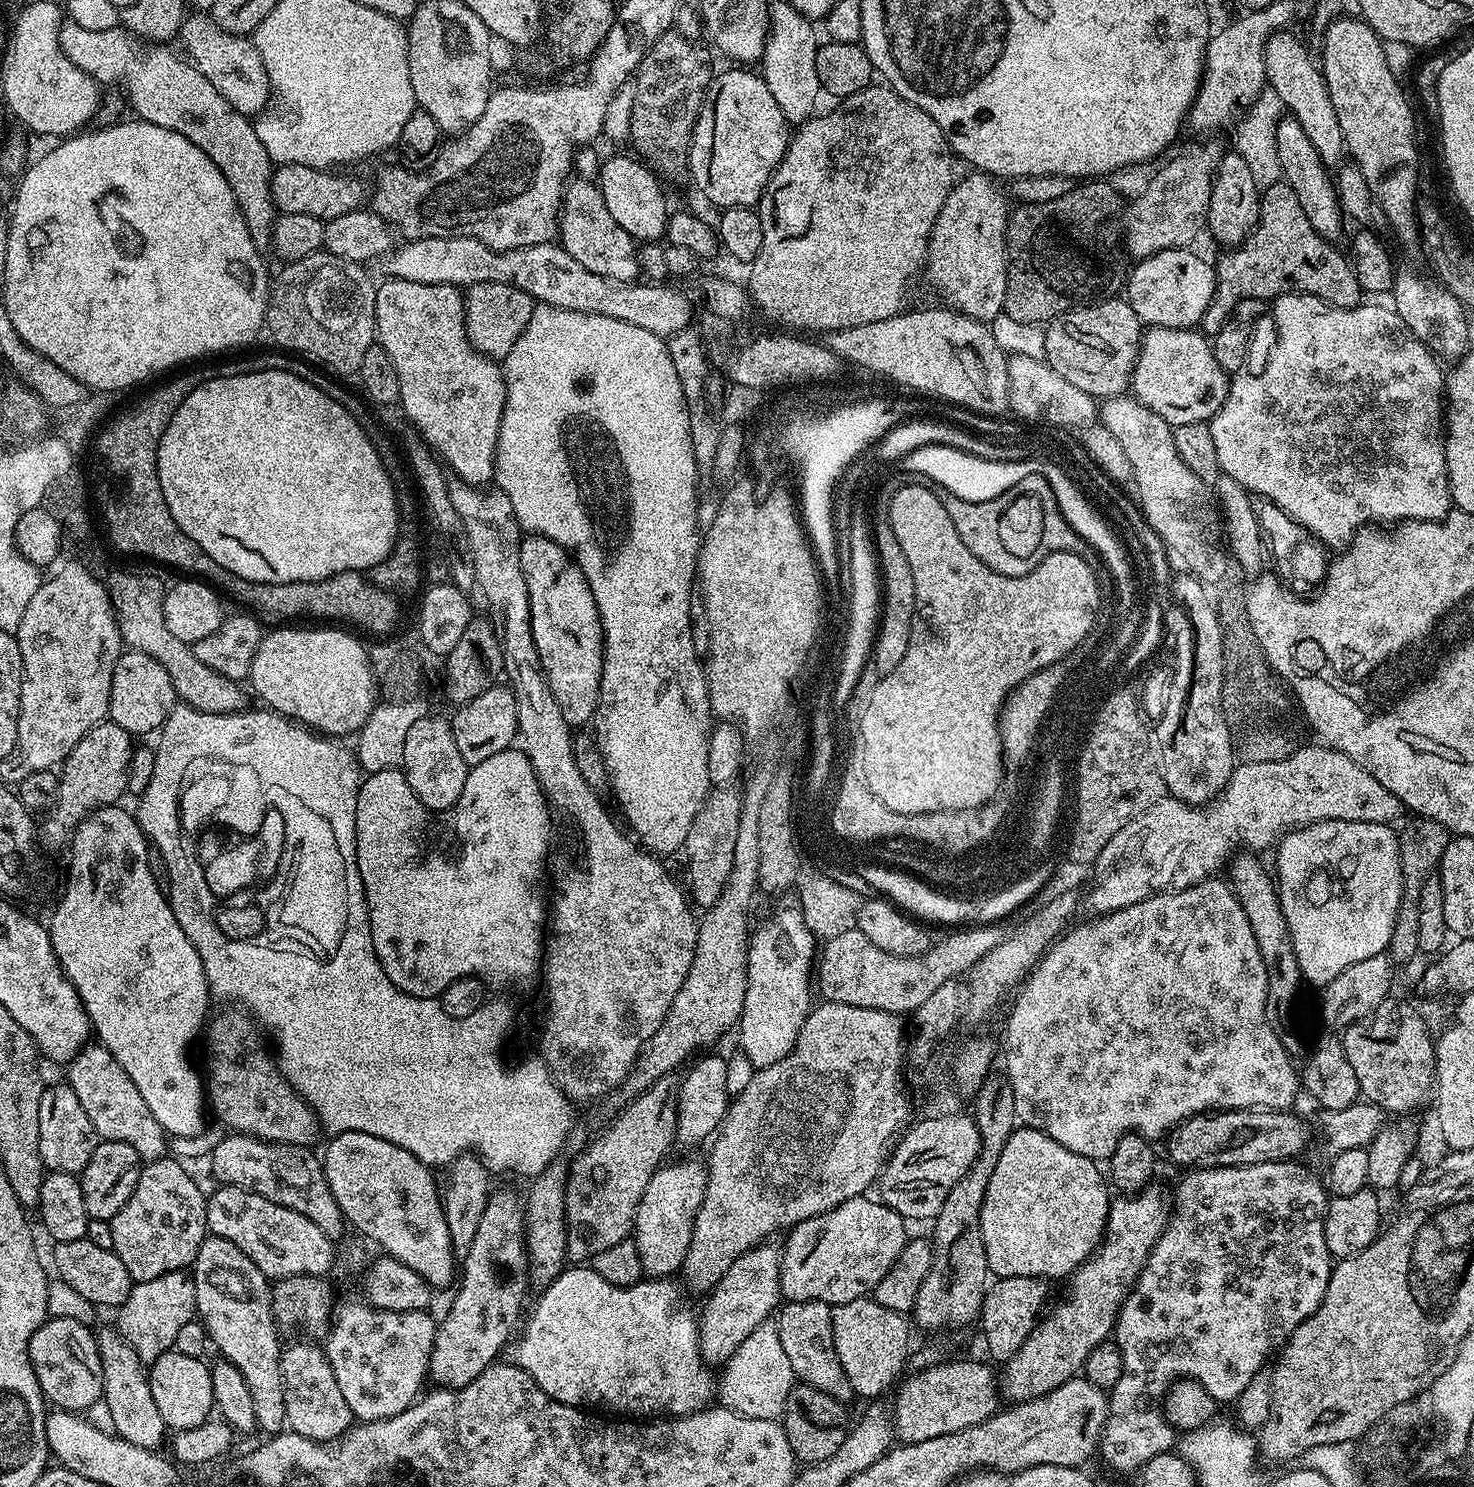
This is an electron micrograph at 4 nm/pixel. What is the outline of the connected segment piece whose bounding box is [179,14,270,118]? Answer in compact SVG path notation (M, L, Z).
M192 14L180 25L179 39L184 40L183 51L196 69L210 78L214 90L218 90L218 94L222 94L236 112L256 118L267 109L264 107L268 104L268 96L270 100L270 85L266 66L262 62L262 54L258 54L255 43L249 37L222 31L211 15Z

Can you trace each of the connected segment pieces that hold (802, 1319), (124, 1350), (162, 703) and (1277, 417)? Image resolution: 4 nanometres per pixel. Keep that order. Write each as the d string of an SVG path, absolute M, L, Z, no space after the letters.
M790 1300L779 1309L775 1322L782 1351L799 1383L814 1386L814 1390L822 1390L822 1394L830 1394L830 1398L841 1402L853 1399L850 1378L846 1378L846 1370L842 1370L842 1362L838 1362L838 1354L834 1350L831 1304L817 1300Z
M115 1330L97 1331L95 1337L102 1362L102 1403L110 1410L111 1431L134 1446L142 1446L142 1450L155 1452L163 1449L170 1429L166 1422L162 1422L162 1413L158 1411L158 1405L154 1402L154 1394L150 1394L145 1361L140 1360L138 1354L134 1354L130 1342L126 1342L126 1338L122 1338Z
M121 651L120 657L116 659L110 686L107 719L111 723L122 726L122 730L130 734L152 731L155 733L177 703L174 682L170 682L170 674L166 674L166 666L162 666L154 658L141 652Z
M1287 292L1281 296L1276 297L1270 304L1270 317L1277 324L1276 328L1276 340L1280 343L1280 349L1276 352L1276 357L1261 370L1260 373L1255 376L1254 373L1245 371L1243 374L1236 374L1231 377L1228 386L1228 396L1222 402L1222 406L1216 411L1215 416L1212 417L1210 423L1212 426L1212 433L1214 434L1214 446L1218 450L1218 462L1220 463L1220 471L1226 475L1230 475L1241 484L1244 489L1247 489L1249 493L1257 492L1260 495L1265 495L1266 498L1272 499L1282 511L1287 512L1289 516L1301 524L1304 528L1307 528L1317 540L1329 549L1336 548L1335 550L1347 549L1348 545L1352 543L1352 537L1360 531L1361 528L1371 525L1373 522L1384 522L1380 520L1392 520L1391 522L1403 522L1406 520L1443 520L1449 512L1453 511L1454 505L1452 503L1452 491L1449 488L1444 492L1422 492L1422 490L1428 490L1424 486L1428 486L1428 482L1420 476L1422 472L1422 466L1418 466L1418 462L1414 462L1412 458L1404 458L1404 323L1402 318L1396 312L1395 307L1387 306L1383 308L1380 304L1367 304L1367 302L1361 302L1356 305L1355 308L1333 308L1331 304L1325 304L1323 300L1319 300L1318 297L1312 296L1308 292Z

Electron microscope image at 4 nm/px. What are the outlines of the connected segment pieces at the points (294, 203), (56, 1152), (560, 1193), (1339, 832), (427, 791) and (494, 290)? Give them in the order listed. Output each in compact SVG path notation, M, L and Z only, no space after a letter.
M279 165L272 173L272 203L281 213L319 216L325 222L338 218L338 214L361 211L366 204L363 186L352 176L336 174L332 170L310 166Z
M67 1082L49 1083L45 1087L42 1098L38 1102L38 1150L48 1172L71 1172L79 1174L84 1171L86 1162L90 1162L90 1154L94 1154L98 1137L90 1118L86 1118L86 1110L82 1110L82 1102L78 1102L78 1094Z
M563 1163L551 1164L542 1173L531 1181L528 1188L528 1200L523 1201L524 1205L524 1247L528 1249L528 1270L530 1280L533 1285L537 1284L537 1289L543 1290L551 1284L555 1276L560 1275L566 1267L568 1254L568 1223L566 1222L566 1202L564 1201L564 1191L568 1181L568 1170Z
M1319 820L1285 832L1275 845L1275 852L1274 879L1280 893L1280 905L1290 926L1298 966L1309 985L1326 985L1338 978L1342 970L1354 966L1354 962L1379 956L1389 947L1402 894L1399 842L1397 833L1389 825Z
M427 714L414 723L407 733L404 763L402 771L406 782L410 782L410 790L431 812L444 812L447 808L453 808L462 794L462 786L466 786L466 778L470 765L458 754L458 742L454 742L451 723L447 719L443 720L440 716Z
M486 282L485 284L474 284L467 289L464 297L464 325L468 331L468 341L472 343L477 352L482 353L497 362L503 361L504 357L510 354L514 342L526 330L526 322L530 322L534 301L527 296L521 288L516 288L512 284L495 284Z

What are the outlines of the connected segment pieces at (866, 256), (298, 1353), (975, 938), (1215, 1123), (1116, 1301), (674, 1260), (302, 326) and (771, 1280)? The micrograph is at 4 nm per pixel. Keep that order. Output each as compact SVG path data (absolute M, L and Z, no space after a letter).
M869 86L863 88L858 94L843 97L840 104L833 112L825 116L813 115L795 129L794 135L788 141L788 149L776 167L772 177L768 179L768 186L764 195L758 201L758 211L762 222L762 250L751 261L752 277L746 280L746 287L750 293L750 300L764 311L768 320L776 324L785 324L785 329L800 330L805 328L805 333L821 332L827 334L837 332L850 326L862 326L866 322L882 322L882 318L898 316L905 311L904 295L908 292L908 283L916 271L923 269L928 254L928 237L932 235L932 227L942 210L944 200L948 197L948 189L954 183L952 176L952 160L949 155L950 148L946 143L944 131L936 125L934 118L926 114L918 106L906 102L887 86Z
M292 1344L283 1349L281 1351L281 1366L282 1374L284 1375L284 1397L286 1398L286 1424L289 1429L293 1432L297 1432L298 1434L302 1434L306 1438L310 1438L311 1440L319 1440L321 1442L335 1442L340 1439L341 1436L344 1435L345 1432L348 1431L349 1428L353 1427L354 1417L352 1415L352 1411L350 1410L350 1406L346 1406L346 1398L342 1398L342 1389L338 1387L338 1378L334 1378L334 1370L330 1366L330 1362L328 1361L327 1351L323 1347L320 1348L316 1344Z
M993 922L965 927L960 930L964 932L952 932L945 940L940 940L937 944L935 941L928 951L920 956L886 954L886 950L874 946L874 942L870 942L870 938L866 938L866 934L862 934L859 928L852 927L836 937L830 937L823 941L822 951L818 956L819 995L821 992L824 995L821 997L833 1004L849 1004L850 1006L882 1010L883 1012L911 1014L916 1011L918 1006L922 1006L922 1002L926 1002L926 998L930 998L930 994L934 994L934 990L938 990L938 986L942 986L942 982L963 977L965 973L975 967L984 955L990 950L994 950L994 946L1001 944L1006 932L999 926L1001 926L999 923Z
M1225 1108L1211 1112L1201 1112L1199 1116L1192 1116L1188 1120L1176 1125L1166 1137L1168 1143L1168 1160L1177 1164L1180 1170L1195 1170L1198 1168L1225 1168L1226 1166L1254 1166L1262 1162L1278 1162L1279 1160L1290 1160L1299 1157L1299 1152L1308 1144L1308 1124L1300 1116L1295 1116L1292 1110L1257 1110L1255 1108Z
M1156 1187L1117 1195L1109 1203L1104 1239L1092 1257L1070 1277L1072 1296L1066 1297L1064 1304L1058 1305L1052 1313L1049 1311L1018 1351L1009 1360L1003 1361L1004 1373L999 1373L998 1391L1005 1401L1033 1400L1077 1379L1084 1371L1086 1358L1090 1358L1090 1350L1113 1335L1116 1315L1136 1285L1152 1247L1168 1227L1170 1200L1164 1197L1162 1189Z
M680 1160L677 1164L665 1163L650 1178L636 1211L634 1239L642 1258L644 1276L672 1278L683 1269L684 1259L690 1250L694 1222L706 1194L708 1170L696 1160Z
M318 251L310 254L301 260L294 260L283 265L284 269L280 273L275 273L274 279L270 284L270 291L268 293L268 309L264 311L264 322L266 325L266 332L272 335L272 340L280 348L285 348L286 351L292 352L288 354L295 354L300 358L307 358L313 365L323 366L325 369L336 372L352 372L352 374L359 373L362 366L362 358L366 358L366 350L377 339L376 335L376 289L377 285L372 284L372 280L368 277L367 267L364 264L355 264L353 260L343 260L334 254L326 251Z
M765 1242L751 1248L749 1252L742 1254L734 1261L730 1270L726 1270L726 1274L722 1274L716 1287L705 1299L709 1300L704 1304L704 1313L699 1313L698 1331L700 1333L700 1353L704 1355L704 1359L709 1365L723 1365L732 1357L734 1350L738 1350L738 1346L742 1346L742 1342L746 1342L746 1338L750 1338L750 1334L754 1334L754 1330L758 1330L758 1326L777 1311L782 1300L780 1295L780 1254L781 1249L777 1245L775 1248L772 1242Z

